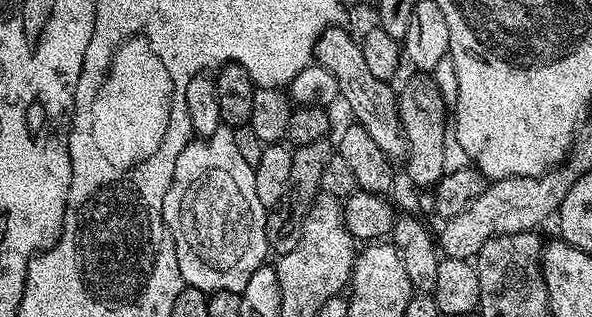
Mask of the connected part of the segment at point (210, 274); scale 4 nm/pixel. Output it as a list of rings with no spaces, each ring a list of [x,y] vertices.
[[[221,126],[210,137],[192,141],[188,141],[181,156],[177,156],[173,180],[163,201],[163,219],[175,245],[177,268],[183,277],[184,286],[192,286],[204,292],[224,290],[240,295],[245,284],[249,284],[249,276],[264,266],[269,258],[269,214],[261,200],[257,200],[255,168],[250,167],[240,155],[230,127]]]

